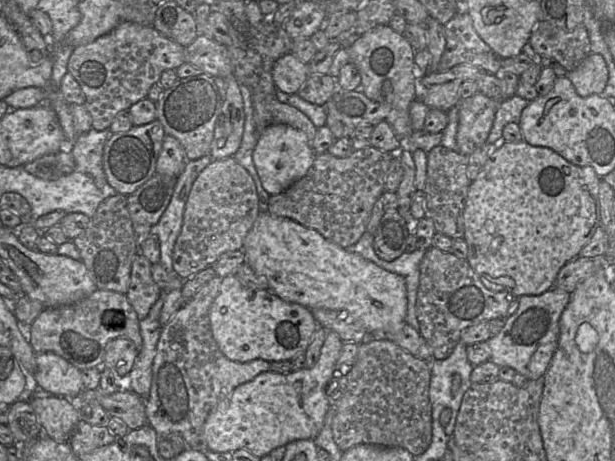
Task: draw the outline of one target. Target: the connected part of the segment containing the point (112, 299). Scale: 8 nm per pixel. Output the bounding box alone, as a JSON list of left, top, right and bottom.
[25,289,142,371]

